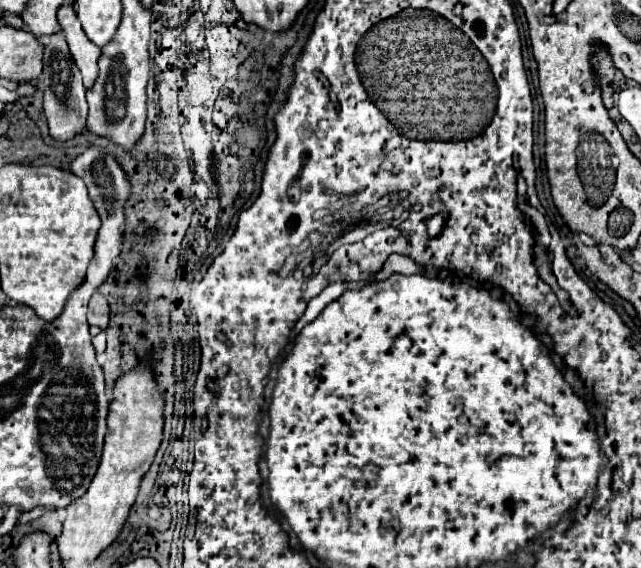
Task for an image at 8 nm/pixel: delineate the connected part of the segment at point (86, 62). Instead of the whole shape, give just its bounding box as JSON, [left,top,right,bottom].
[58,5,102,89]

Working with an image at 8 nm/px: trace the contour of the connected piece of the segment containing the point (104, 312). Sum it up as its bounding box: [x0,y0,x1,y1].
[88,293,110,329]

